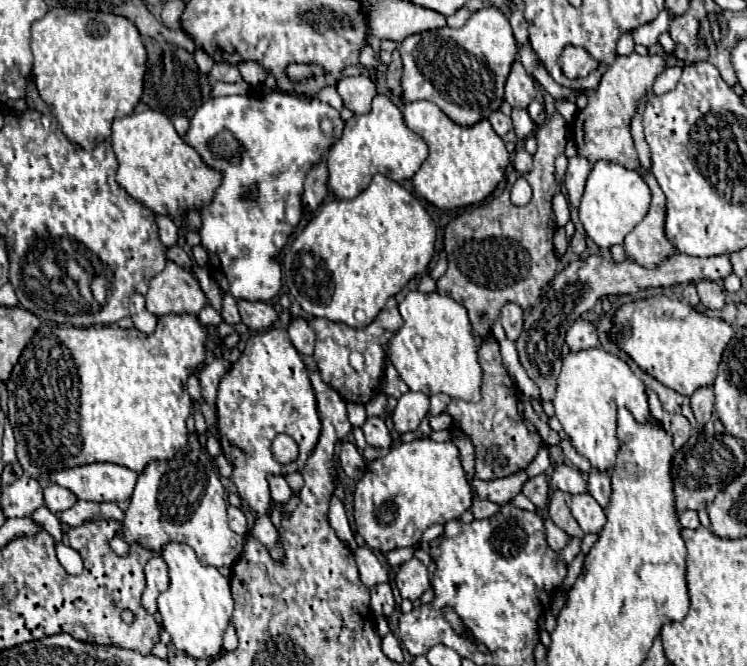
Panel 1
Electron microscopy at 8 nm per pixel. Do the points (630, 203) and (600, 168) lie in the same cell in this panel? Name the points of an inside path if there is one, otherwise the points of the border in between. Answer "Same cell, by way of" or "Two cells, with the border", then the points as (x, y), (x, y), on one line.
Same cell, by way of (617, 187)

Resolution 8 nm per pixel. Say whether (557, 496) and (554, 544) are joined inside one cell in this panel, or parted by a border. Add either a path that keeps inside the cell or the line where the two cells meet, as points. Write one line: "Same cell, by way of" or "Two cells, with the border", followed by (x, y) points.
Two cells, with the border (550, 518), (560, 529), (566, 531), (573, 538)

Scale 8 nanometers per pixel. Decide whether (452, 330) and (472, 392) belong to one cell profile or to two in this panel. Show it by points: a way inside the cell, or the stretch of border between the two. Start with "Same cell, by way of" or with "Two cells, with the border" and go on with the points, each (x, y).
Same cell, by way of (466, 353)

